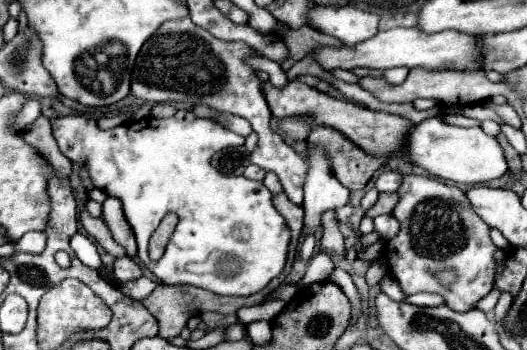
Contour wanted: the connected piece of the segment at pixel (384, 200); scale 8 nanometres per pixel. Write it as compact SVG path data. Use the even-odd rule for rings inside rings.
M380 193L378 201L372 205L372 209L368 209L364 215L368 217L376 217L378 213L390 213L396 207L398 195L396 193Z

